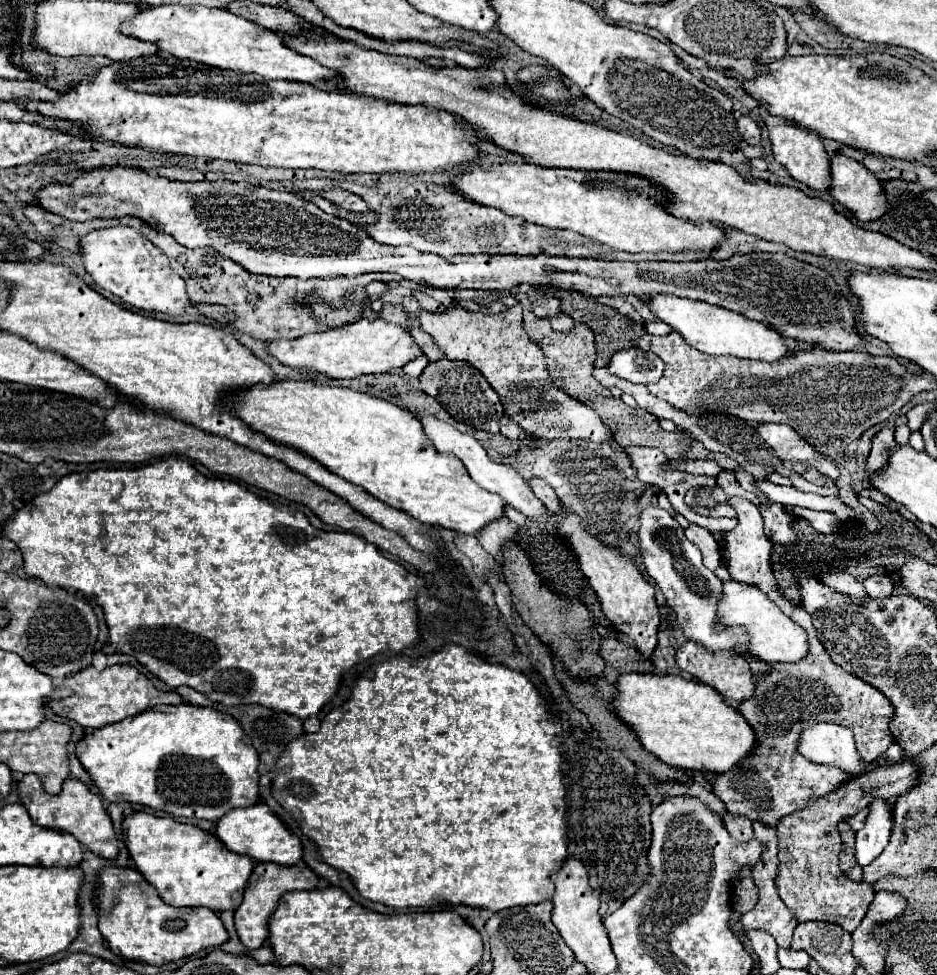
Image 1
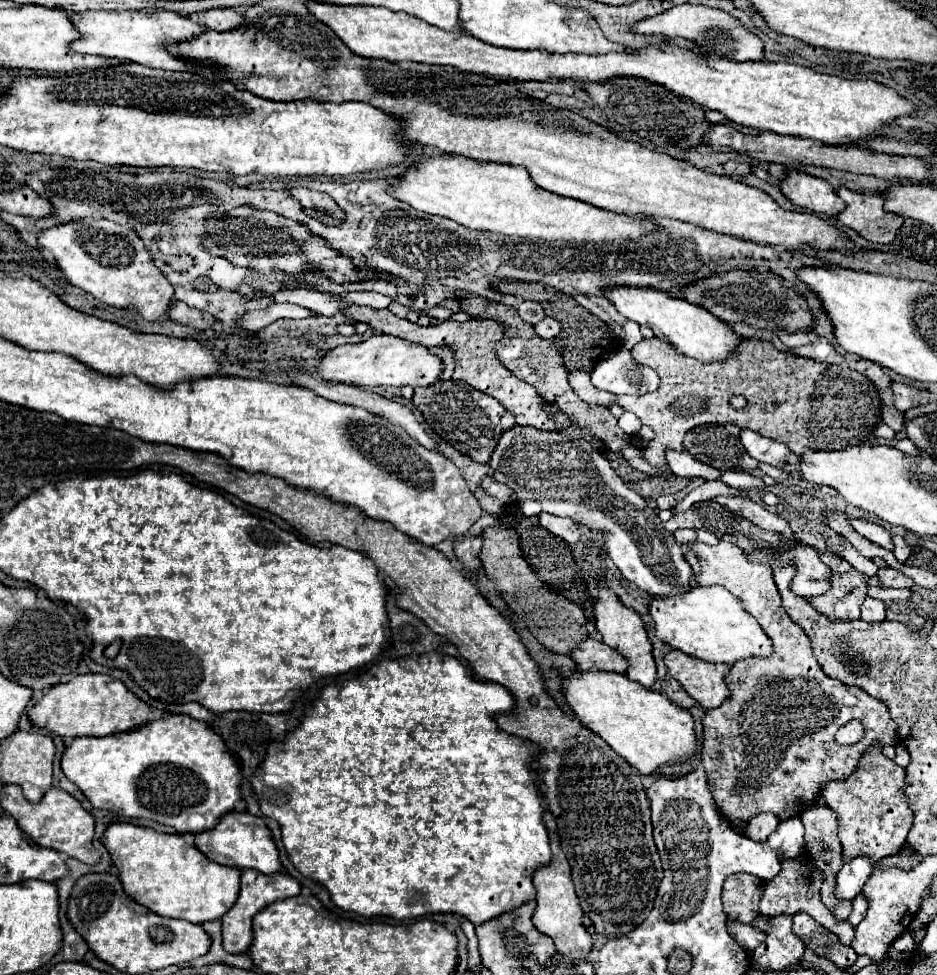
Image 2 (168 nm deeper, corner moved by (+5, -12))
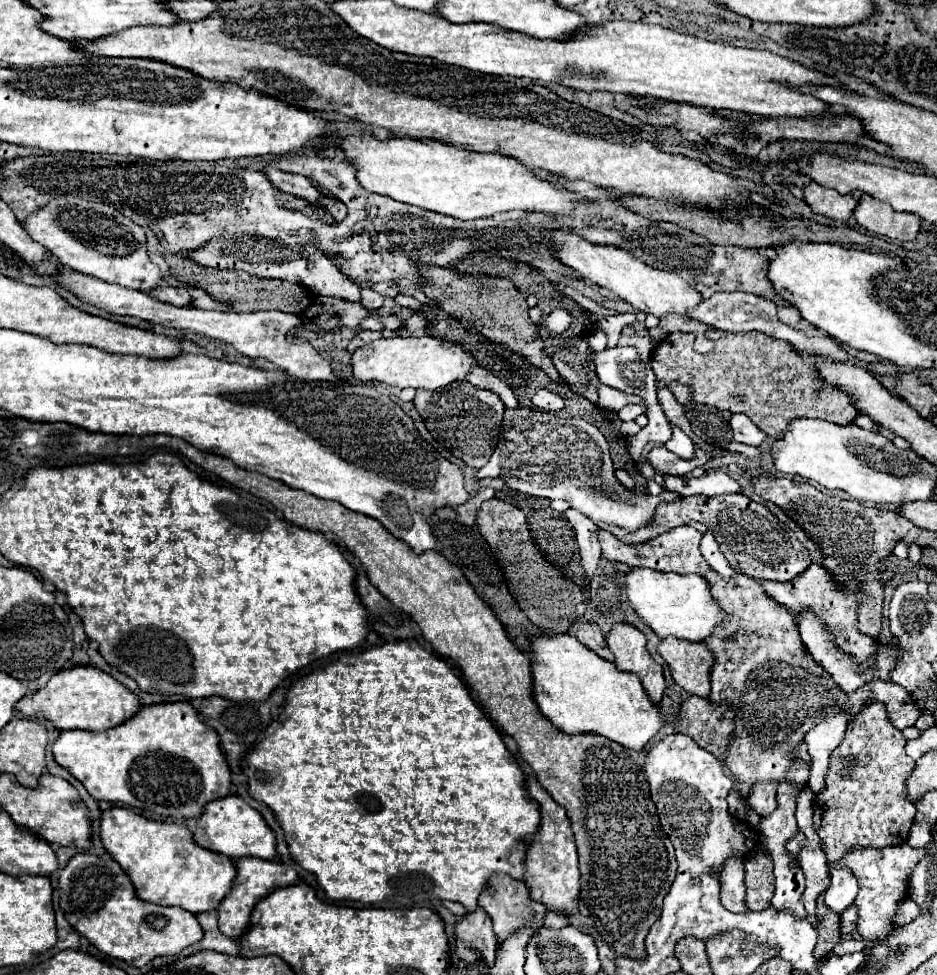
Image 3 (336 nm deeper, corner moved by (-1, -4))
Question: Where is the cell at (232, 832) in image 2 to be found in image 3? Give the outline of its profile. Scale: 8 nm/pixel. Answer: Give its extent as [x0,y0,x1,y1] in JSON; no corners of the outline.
[193,796,277,860]

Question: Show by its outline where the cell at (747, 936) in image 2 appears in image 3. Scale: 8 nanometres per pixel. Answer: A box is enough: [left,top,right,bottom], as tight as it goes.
[721,860,747,912]

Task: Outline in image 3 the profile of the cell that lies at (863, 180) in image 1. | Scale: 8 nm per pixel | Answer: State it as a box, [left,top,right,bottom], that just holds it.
[853,194,921,242]

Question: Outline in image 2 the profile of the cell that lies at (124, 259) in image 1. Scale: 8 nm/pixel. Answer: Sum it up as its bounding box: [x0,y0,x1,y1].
[39,218,173,320]

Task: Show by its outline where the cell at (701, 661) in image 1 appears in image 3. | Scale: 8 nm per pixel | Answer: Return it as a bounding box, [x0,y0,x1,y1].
[659,636,715,698]

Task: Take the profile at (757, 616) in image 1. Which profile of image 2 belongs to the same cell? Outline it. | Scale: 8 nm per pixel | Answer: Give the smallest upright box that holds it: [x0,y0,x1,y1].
[647,586,773,666]

